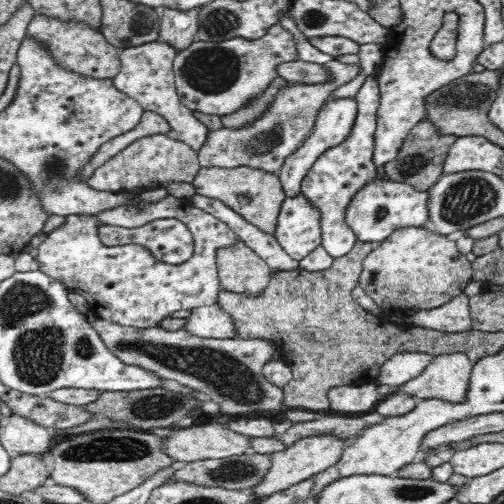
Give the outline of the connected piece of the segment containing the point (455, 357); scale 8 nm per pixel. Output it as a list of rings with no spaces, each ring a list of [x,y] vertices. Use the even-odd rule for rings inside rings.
[[[459,352],[434,356],[420,376],[403,384],[396,393],[420,400],[436,398],[450,404],[464,404],[468,400],[472,368],[471,360]]]

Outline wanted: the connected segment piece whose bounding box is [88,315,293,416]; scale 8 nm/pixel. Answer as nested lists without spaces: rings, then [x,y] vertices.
[[[93,315],[88,316],[88,321],[98,331],[100,337],[110,352],[126,364],[139,364],[142,367],[158,373],[168,380],[176,380],[196,390],[202,390],[218,403],[223,414],[242,416],[245,414],[264,414],[282,412],[289,407],[284,401],[283,386],[293,377],[291,368],[280,362],[273,363],[272,356],[277,352],[277,346],[271,340],[204,338],[193,335],[188,329],[171,330],[164,327],[132,328],[116,324]]]

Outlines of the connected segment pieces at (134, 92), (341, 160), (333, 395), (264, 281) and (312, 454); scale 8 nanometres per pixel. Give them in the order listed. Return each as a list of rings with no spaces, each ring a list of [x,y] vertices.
[[[153,42],[136,47],[120,49],[121,67],[118,72],[118,82],[115,82],[117,90],[128,94],[140,103],[145,111],[162,115],[178,133],[178,140],[185,142],[198,153],[208,142],[210,129],[196,118],[195,112],[186,107],[180,101],[180,95],[175,86],[174,60],[178,50],[168,42]]]
[[[381,72],[371,75],[355,94],[358,112],[351,131],[340,144],[328,148],[319,160],[308,169],[301,182],[301,195],[319,212],[321,245],[333,259],[342,258],[356,246],[358,235],[348,226],[346,214],[352,204],[352,196],[364,186],[372,184],[381,174],[381,168],[374,163],[376,149],[376,112],[380,106],[379,79]]]
[[[376,382],[355,387],[338,386],[328,394],[331,408],[347,415],[364,415],[373,411],[382,396]]]
[[[243,241],[216,254],[221,289],[240,295],[260,295],[270,282],[272,269]]]
[[[308,436],[298,440],[296,444],[286,448],[282,452],[274,452],[270,455],[271,463],[263,474],[262,480],[251,486],[247,491],[253,499],[260,500],[283,492],[287,488],[298,484],[307,478],[314,477],[319,472],[332,466],[342,454],[344,448],[351,445],[354,440],[338,440],[335,436]]]

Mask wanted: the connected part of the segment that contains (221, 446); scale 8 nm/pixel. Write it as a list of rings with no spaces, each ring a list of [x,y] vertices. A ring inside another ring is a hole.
[[[222,423],[175,429],[164,440],[164,451],[182,463],[223,459],[246,454],[252,438],[230,430]]]

